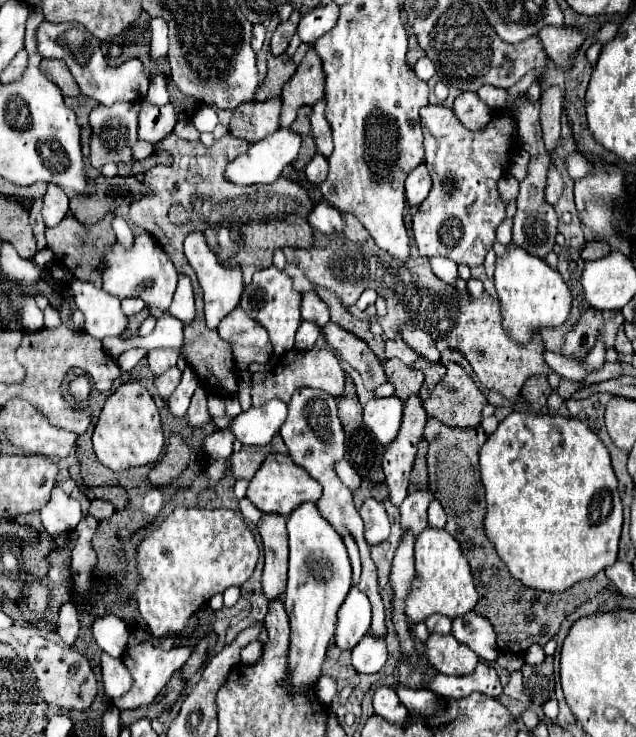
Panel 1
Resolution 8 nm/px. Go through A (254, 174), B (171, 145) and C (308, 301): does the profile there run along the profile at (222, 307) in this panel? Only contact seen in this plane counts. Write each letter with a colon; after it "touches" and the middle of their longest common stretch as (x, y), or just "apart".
A: apart
B: touches (187, 257)
C: apart

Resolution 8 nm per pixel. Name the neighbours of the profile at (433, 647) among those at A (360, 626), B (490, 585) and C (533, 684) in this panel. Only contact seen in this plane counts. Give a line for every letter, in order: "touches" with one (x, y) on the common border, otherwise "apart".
A: apart
B: apart
C: apart

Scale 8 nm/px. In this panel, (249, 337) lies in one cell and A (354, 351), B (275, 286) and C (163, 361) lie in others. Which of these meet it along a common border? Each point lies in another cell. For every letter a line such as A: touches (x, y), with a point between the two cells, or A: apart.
A: apart
B: touches (259, 325)
C: apart

